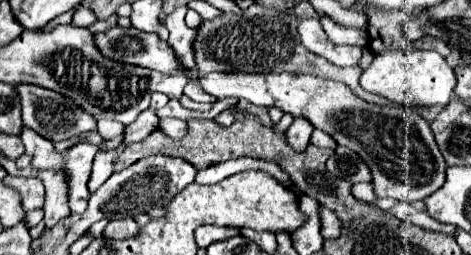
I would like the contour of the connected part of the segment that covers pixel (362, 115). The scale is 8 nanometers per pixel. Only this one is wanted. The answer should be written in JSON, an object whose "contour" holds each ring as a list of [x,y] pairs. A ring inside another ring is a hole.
{"contour":[[[212,72],[210,76],[198,78],[198,82],[216,98],[244,98],[256,106],[276,106],[284,114],[306,118],[314,128],[330,134],[336,144],[354,150],[368,164],[374,178],[374,194],[378,198],[394,198],[412,204],[428,198],[444,184],[446,164],[438,152],[438,146],[434,144],[430,124],[414,108],[370,104],[352,94],[350,88],[340,82],[290,72],[266,76]]]}

